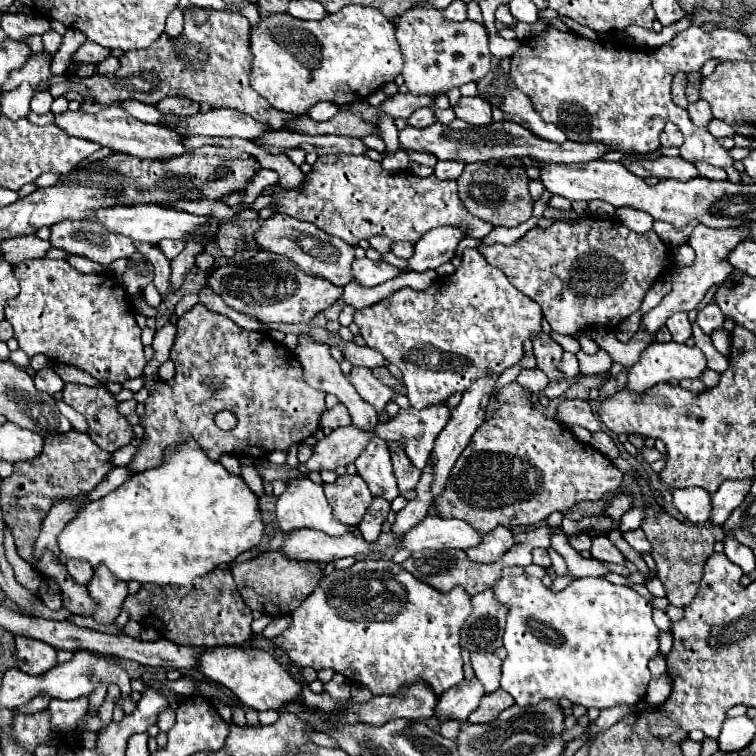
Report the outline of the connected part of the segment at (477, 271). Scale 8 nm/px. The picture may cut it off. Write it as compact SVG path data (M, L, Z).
M465 249L459 269L451 277L439 277L429 289L415 291L403 287L391 297L355 311L353 321L359 327L365 345L381 351L381 355L397 365L403 373L407 387L407 399L411 407L423 409L433 403L449 399L453 393L463 393L467 387L487 375L487 371L503 373L523 357L523 343L531 339L535 331L541 331L543 313L533 299L519 293L503 275L503 271L491 267L477 249Z

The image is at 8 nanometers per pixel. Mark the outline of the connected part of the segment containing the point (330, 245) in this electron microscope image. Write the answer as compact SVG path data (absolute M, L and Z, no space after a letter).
M273 215L261 225L261 229L257 233L257 241L261 243L261 247L265 251L289 257L303 271L321 275L321 277L329 279L333 285L343 287L353 279L353 273L351 273L351 263L355 261L353 247L343 243L343 239L339 239L339 237L331 237L331 235L319 231L313 223L303 223L303 221L291 219L287 215Z

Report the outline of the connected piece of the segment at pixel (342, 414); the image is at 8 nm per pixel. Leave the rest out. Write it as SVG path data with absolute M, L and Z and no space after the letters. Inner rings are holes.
M338 405L332 409L326 410L320 420L321 427L330 427L333 430L339 427L345 427L351 424L351 417L345 405Z

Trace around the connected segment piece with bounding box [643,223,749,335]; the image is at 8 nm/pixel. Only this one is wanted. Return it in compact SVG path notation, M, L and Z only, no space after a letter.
M745 223L743 227L731 227L731 229L711 229L711 227L697 225L693 229L691 237L689 237L689 245L695 251L695 263L691 267L673 269L673 273L671 273L671 285L673 285L671 293L665 295L663 301L643 317L643 327L649 329L655 335L657 329L661 325L665 325L667 317L671 317L673 313L677 313L677 311L687 313L691 309L697 309L697 305L705 297L707 289L711 285L721 285L727 279L727 275L733 271L733 267L729 263L729 253L745 239L749 239L749 223Z

